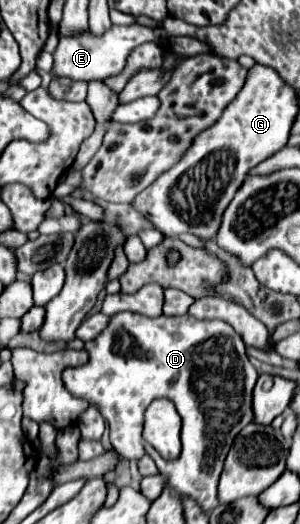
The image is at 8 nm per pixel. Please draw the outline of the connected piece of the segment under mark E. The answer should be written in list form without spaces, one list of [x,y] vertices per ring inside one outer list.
[[[134,23],[129,26],[110,27],[104,35],[92,37],[88,31],[82,33],[80,37],[62,37],[58,47],[54,49],[54,65],[52,65],[52,75],[54,77],[68,77],[74,81],[106,81],[108,77],[114,77],[122,73],[126,67],[126,59],[132,49],[136,49],[142,43],[168,43],[168,33],[162,27],[144,27]]]

